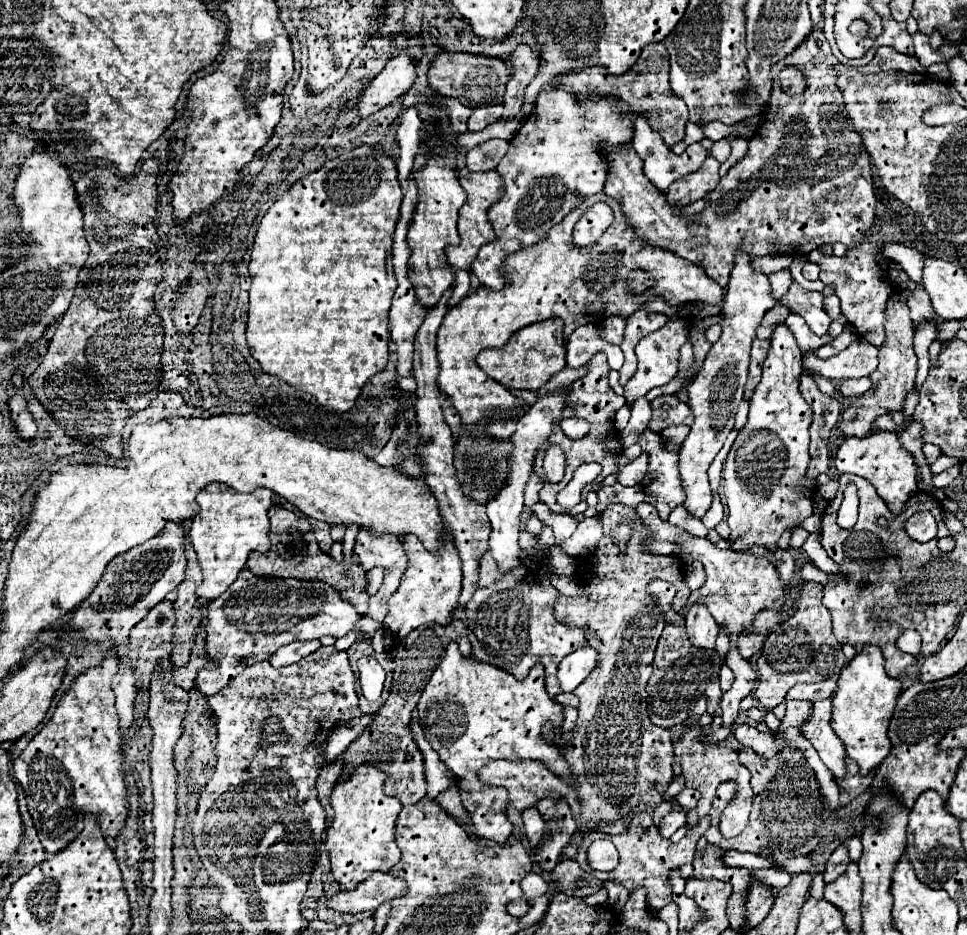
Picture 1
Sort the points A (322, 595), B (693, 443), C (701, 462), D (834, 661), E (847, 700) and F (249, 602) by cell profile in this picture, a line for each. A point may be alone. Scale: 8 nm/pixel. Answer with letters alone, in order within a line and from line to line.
A F
B C
D
E

